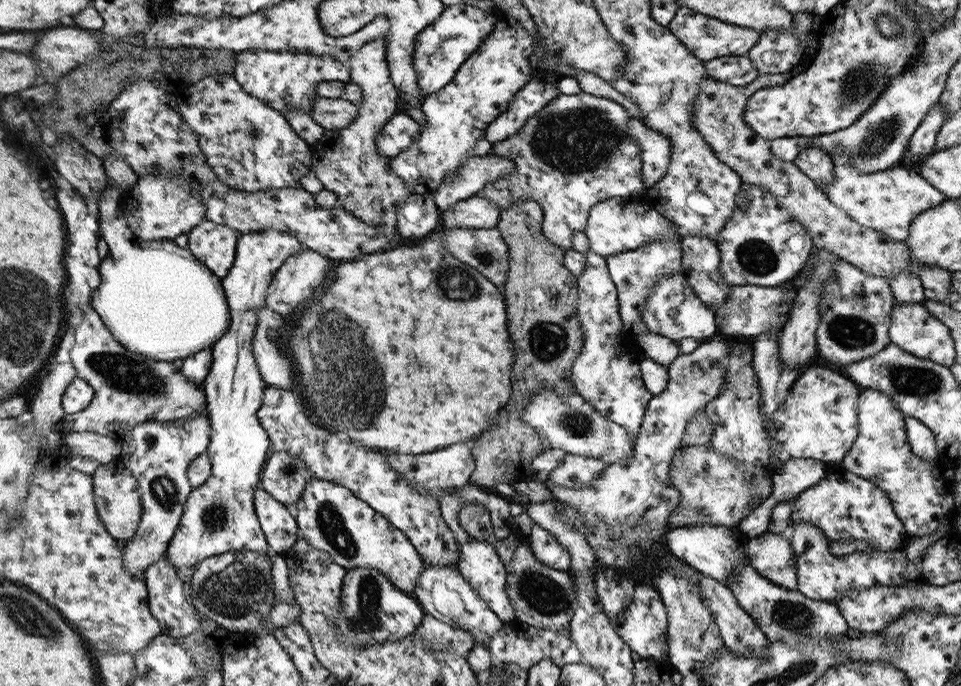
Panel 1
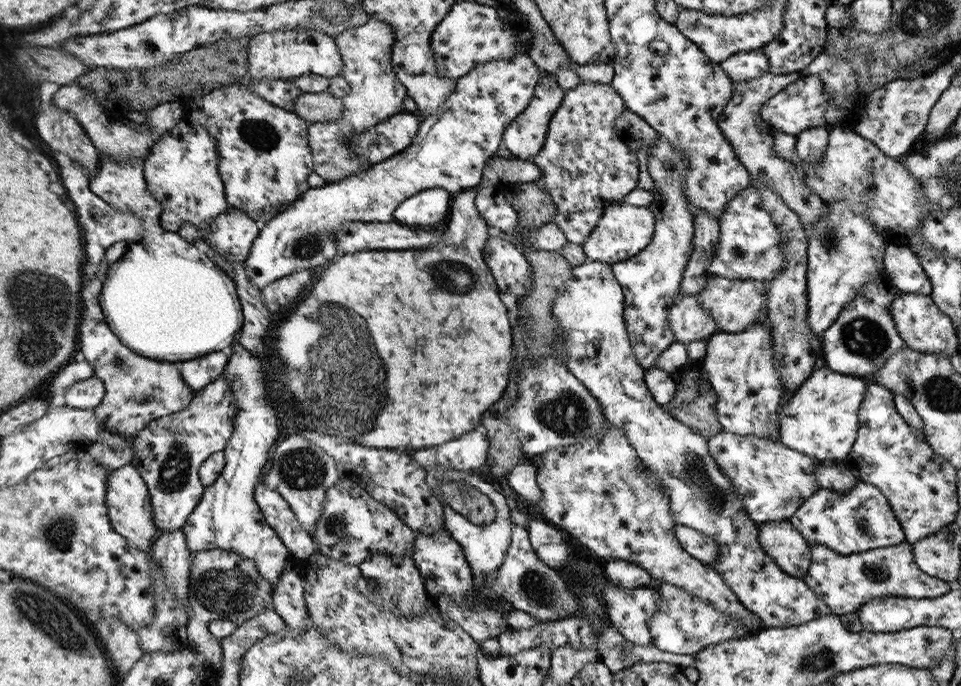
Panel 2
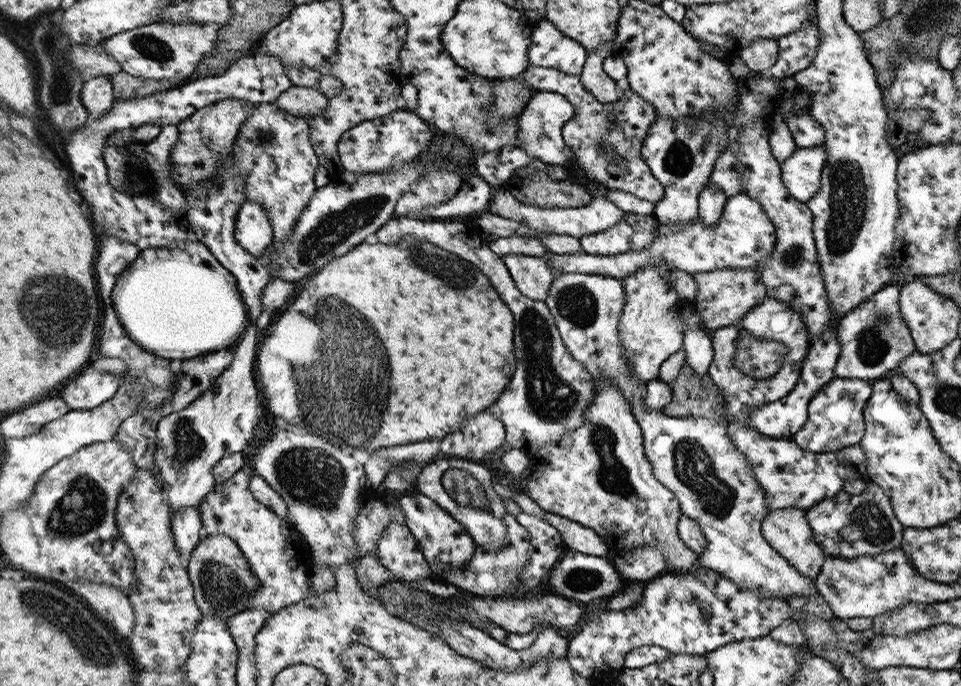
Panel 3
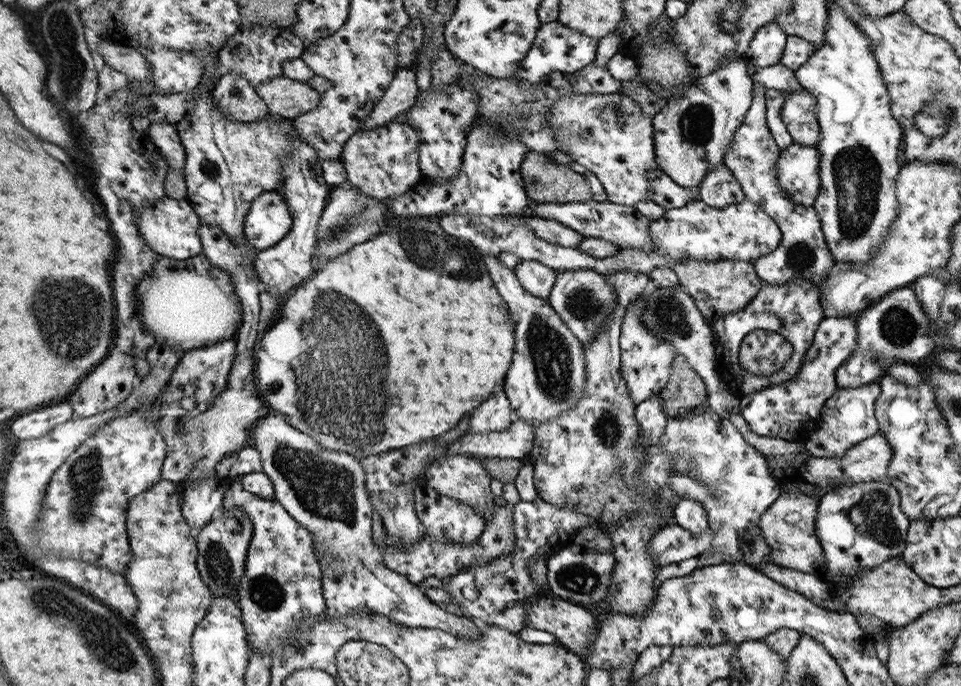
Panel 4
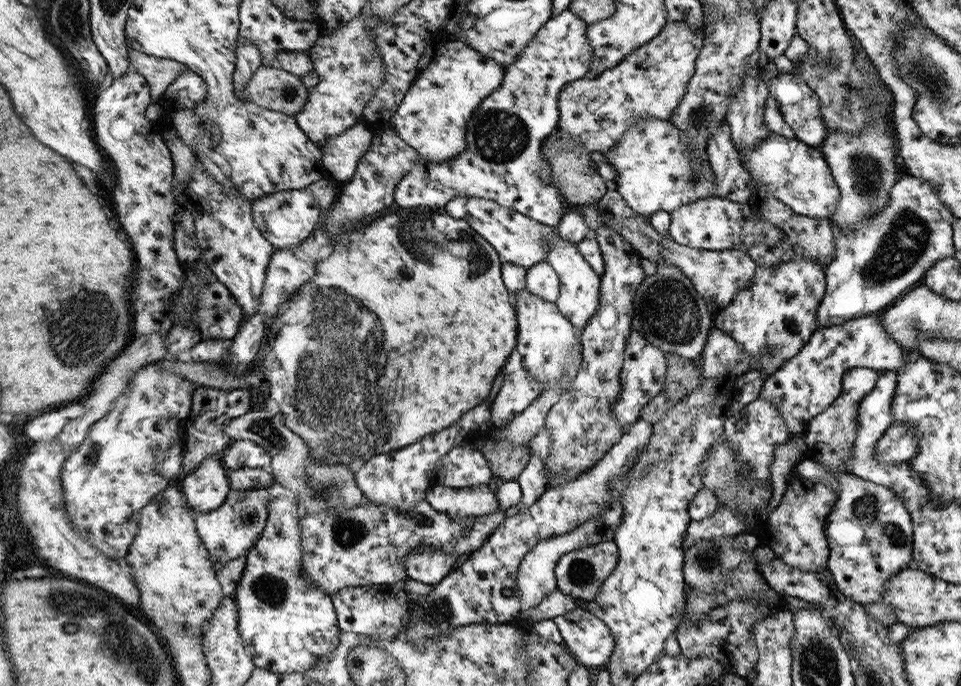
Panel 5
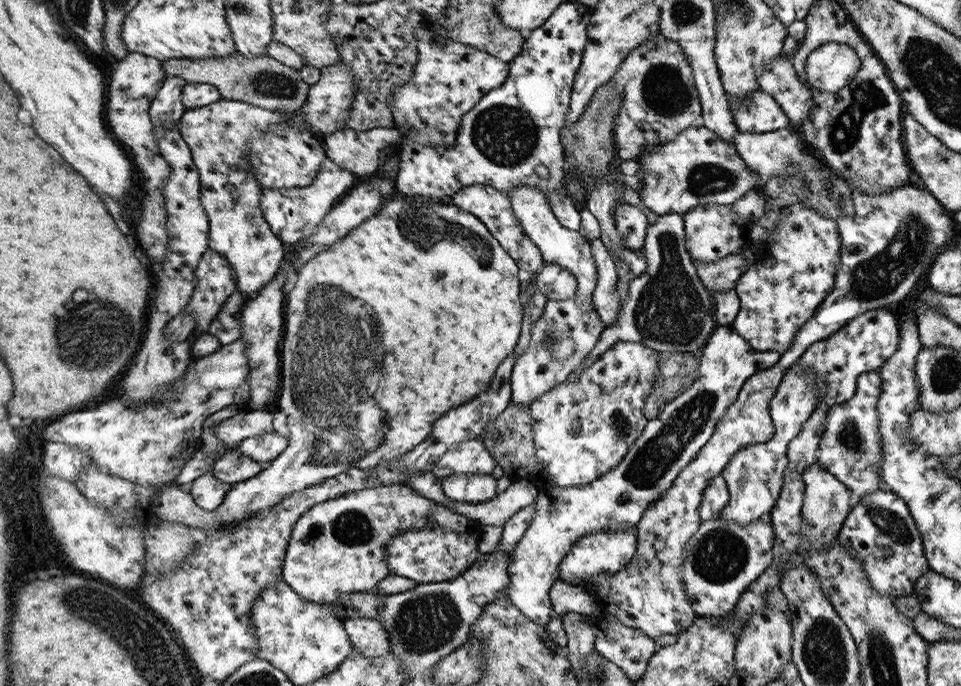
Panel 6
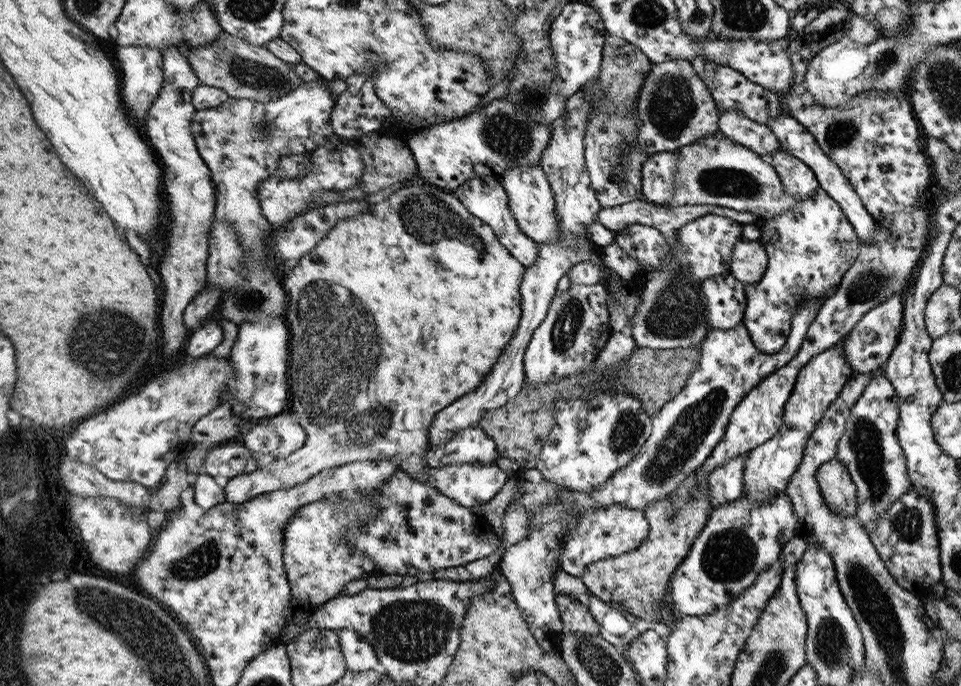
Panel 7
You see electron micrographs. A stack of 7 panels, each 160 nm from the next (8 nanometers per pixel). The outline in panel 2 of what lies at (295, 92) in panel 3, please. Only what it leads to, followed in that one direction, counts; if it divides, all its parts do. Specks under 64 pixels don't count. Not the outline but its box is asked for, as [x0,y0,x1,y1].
[294,92,345,123]

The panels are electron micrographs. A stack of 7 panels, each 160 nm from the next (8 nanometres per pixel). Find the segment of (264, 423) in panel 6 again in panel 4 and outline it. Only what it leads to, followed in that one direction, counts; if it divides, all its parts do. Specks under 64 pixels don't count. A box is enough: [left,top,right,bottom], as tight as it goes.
[251,416,483,640]

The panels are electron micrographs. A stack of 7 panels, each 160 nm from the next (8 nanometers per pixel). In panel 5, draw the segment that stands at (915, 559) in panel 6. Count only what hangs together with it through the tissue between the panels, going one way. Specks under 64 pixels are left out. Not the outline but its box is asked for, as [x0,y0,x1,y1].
[794,457,913,605]

